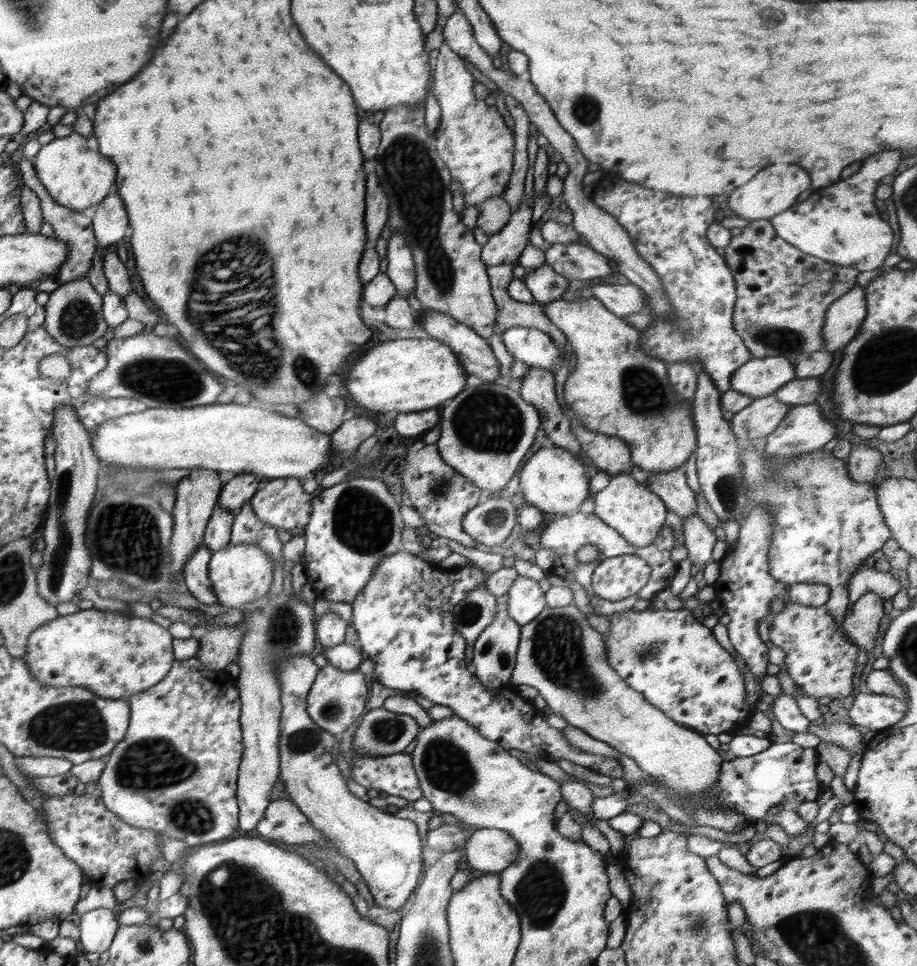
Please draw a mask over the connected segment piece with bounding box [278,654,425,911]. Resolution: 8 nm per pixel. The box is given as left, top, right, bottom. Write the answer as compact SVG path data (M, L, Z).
M290 656L278 664L278 679L280 679L280 692L282 712L280 716L279 738L279 776L284 781L284 792L287 798L300 808L304 816L308 816L310 824L326 840L336 844L336 851L343 857L353 860L358 872L369 886L376 905L398 911L413 897L413 889L421 883L424 876L422 871L422 848L424 843L420 840L417 826L412 820L398 818L395 814L382 811L373 807L359 797L352 794L348 788L348 782L342 776L336 760L339 753L339 739L331 732L318 726L307 713L307 697L314 684L318 667L313 656Z

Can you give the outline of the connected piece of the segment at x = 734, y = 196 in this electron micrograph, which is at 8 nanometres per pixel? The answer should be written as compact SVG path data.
M772 164L760 170L748 184L736 188L729 196L728 206L735 215L743 219L770 220L785 212L796 202L796 198L810 186L810 176L798 164Z

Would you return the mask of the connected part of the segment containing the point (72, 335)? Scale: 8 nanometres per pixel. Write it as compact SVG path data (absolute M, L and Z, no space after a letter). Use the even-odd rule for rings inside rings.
M87 278L61 284L49 294L49 301L43 306L47 312L47 331L66 348L87 347L102 338L108 329L103 316L103 295Z

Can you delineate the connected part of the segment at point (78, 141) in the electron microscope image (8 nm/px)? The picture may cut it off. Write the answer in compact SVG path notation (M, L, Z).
M70 133L66 137L56 137L52 142L41 146L35 156L35 172L50 196L70 210L84 211L88 207L102 203L111 194L116 182L116 164L100 151L90 148L87 137Z

